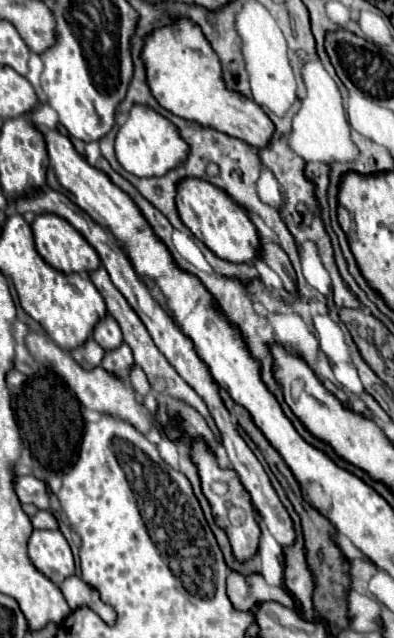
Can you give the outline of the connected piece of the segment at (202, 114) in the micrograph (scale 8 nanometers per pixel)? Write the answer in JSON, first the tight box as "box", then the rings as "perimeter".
{"box":[141,16,275,148],"perimeter":[[[177,16],[171,24],[151,30],[151,38],[145,38],[141,48],[141,60],[153,98],[171,114],[239,138],[253,148],[269,144],[275,130],[273,122],[255,100],[227,88],[221,62],[215,50],[211,50],[211,42],[207,42],[201,26],[191,18]]]}

